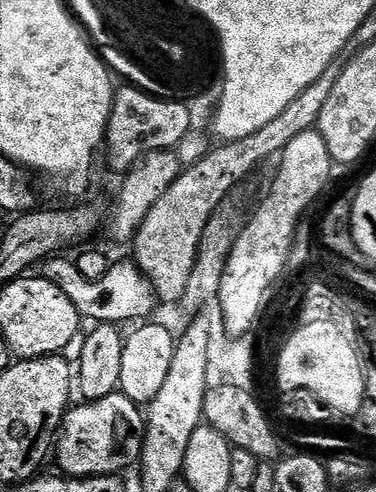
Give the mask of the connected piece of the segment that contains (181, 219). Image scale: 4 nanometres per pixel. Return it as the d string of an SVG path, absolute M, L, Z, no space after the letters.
M339 62L330 64L326 73L322 73L322 77L318 77L318 81L310 85L310 89L302 89L302 93L298 93L298 97L294 97L294 101L290 101L290 105L286 105L286 109L282 109L282 113L278 113L278 117L274 117L270 125L262 125L258 133L250 133L250 137L213 146L193 167L183 168L178 181L174 181L174 185L170 185L170 189L166 189L166 193L158 197L150 213L146 213L146 221L142 221L142 225L136 230L134 240L134 262L152 283L157 300L180 300L186 289L186 281L190 281L190 273L196 264L202 233L218 205L233 194L232 190L259 163L272 158L275 160L286 149L286 145L294 141L294 137L316 127L318 117L322 117L322 109L334 89L334 81L338 81L340 69Z

